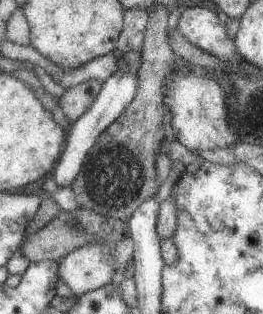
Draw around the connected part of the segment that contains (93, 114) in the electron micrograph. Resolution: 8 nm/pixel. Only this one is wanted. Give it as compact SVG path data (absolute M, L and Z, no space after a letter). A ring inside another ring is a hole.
M139 50L135 52L131 51L131 53L124 55L123 59L128 63L129 71L125 73L125 71L118 70L112 77L103 82L101 91L95 97L93 105L89 107L89 110L80 119L72 122L72 125L67 129L63 153L61 153L60 159L50 174L56 185L60 188L73 184L79 171L82 169L83 163L85 163L87 151L95 145L99 135L123 113L129 106L129 103L135 98L138 89L137 71L141 66L141 53L142 51Z

